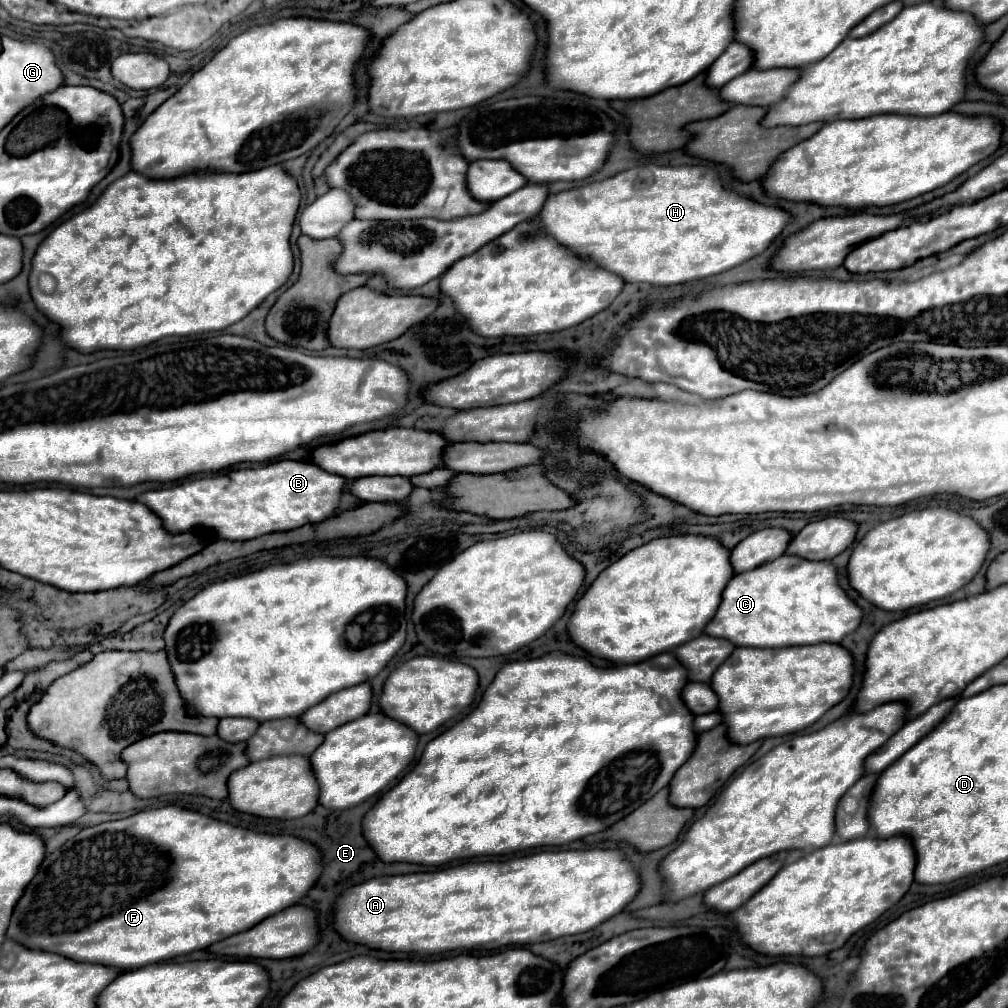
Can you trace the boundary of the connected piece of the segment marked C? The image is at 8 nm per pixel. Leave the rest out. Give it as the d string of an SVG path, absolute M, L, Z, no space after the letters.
M781 556L761 568L735 574L723 590L717 616L705 626L705 634L713 638L729 640L735 646L751 648L785 648L785 646L809 646L831 642L839 644L843 636L853 632L861 622L861 610L847 598L837 584L837 574L827 562L809 562L797 556Z

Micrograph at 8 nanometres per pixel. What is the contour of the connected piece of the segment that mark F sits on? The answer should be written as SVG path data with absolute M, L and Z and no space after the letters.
M165 806L155 810L143 810L129 818L115 820L115 822L103 822L91 828L83 828L75 838L67 840L61 848L47 854L41 862L35 878L27 884L23 896L17 900L11 920L9 920L9 938L23 944L31 950L43 950L43 952L55 952L65 958L71 958L75 962L87 962L87 964L103 964L113 968L127 968L135 970L141 966L157 964L171 960L175 956L191 954L195 950L205 950L209 944L215 944L217 940L223 940L225 936L233 936L233 932L243 932L245 928L253 928L253 924L259 924L265 920L265 916L273 916L293 904L299 902L299 898L315 884L317 876L321 874L321 852L311 846L309 842L303 842L295 836L267 836L259 832L251 832L239 826L231 826L227 822L219 822L213 818L207 818L199 812L185 810L179 806Z

